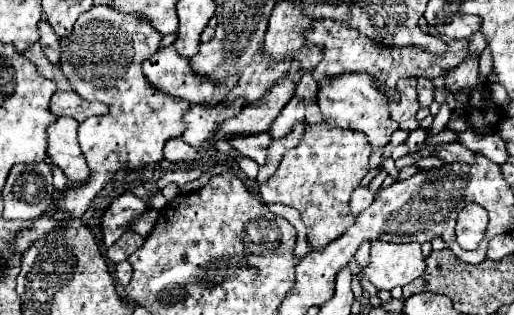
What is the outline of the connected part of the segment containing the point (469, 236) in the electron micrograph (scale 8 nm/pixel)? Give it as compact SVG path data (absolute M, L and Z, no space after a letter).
M474 203L468 205L464 211L458 215L458 225L456 225L456 239L462 249L476 249L478 243L482 241L488 225L488 215L482 207L476 207Z

